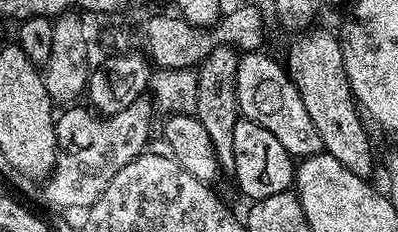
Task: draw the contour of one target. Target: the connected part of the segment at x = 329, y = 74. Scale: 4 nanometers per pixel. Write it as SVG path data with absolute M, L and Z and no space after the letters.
M310 27L297 34L289 44L289 53L283 56L283 63L303 98L307 118L311 118L311 123L315 125L322 149L329 152L331 158L343 162L351 174L372 177L373 148L361 122L362 113L357 107L357 101L353 99L353 91L343 70L340 39L334 33L332 36L327 29L317 27Z

